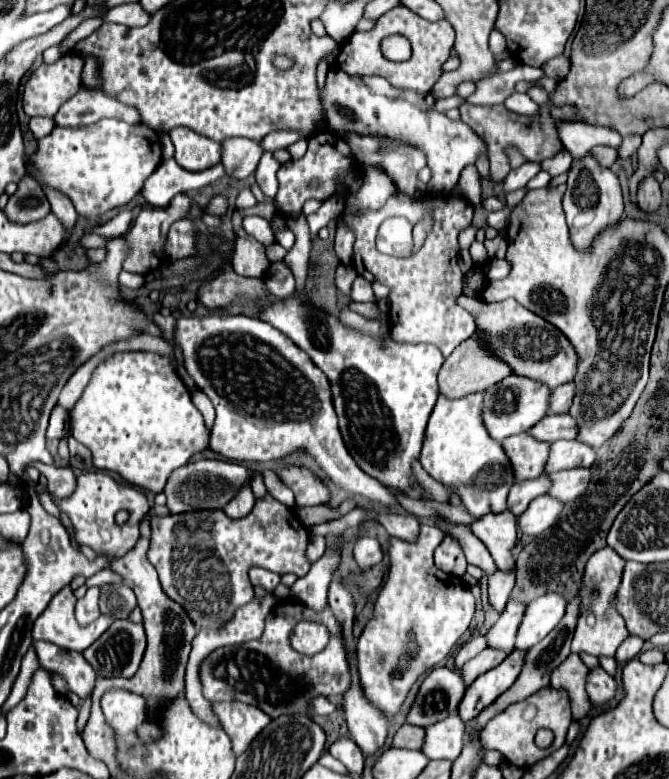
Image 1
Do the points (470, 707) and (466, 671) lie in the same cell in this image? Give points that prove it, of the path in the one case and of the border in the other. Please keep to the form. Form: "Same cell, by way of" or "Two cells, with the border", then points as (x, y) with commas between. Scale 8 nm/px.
Two cells, with the border (466, 687), (469, 687), (485, 672), (499, 665), (506, 656)

